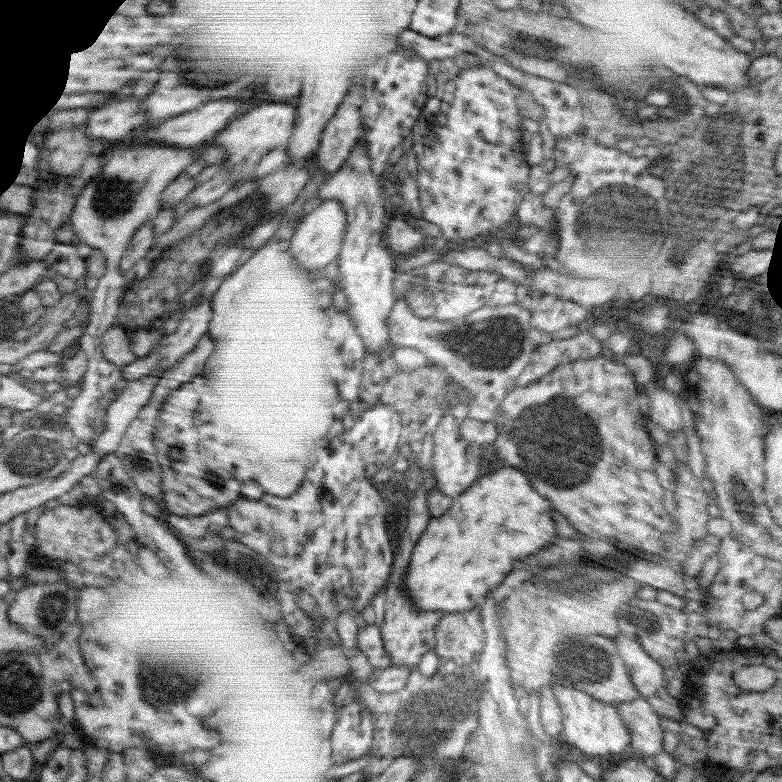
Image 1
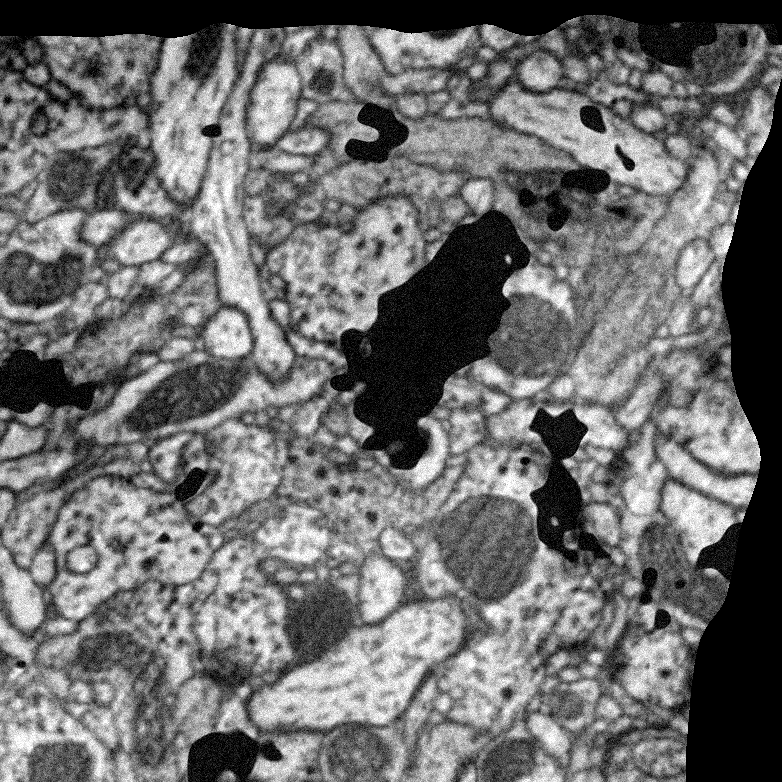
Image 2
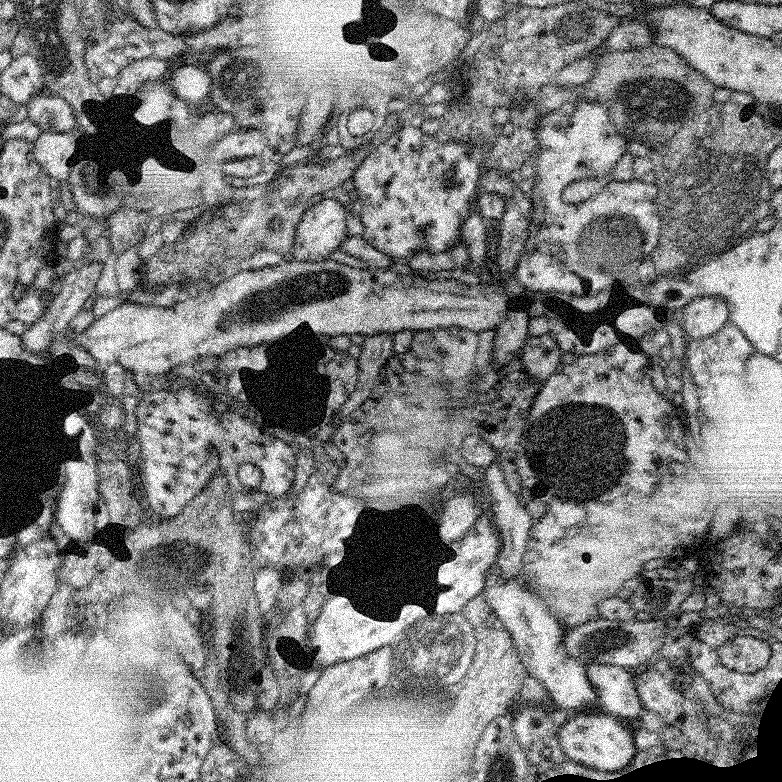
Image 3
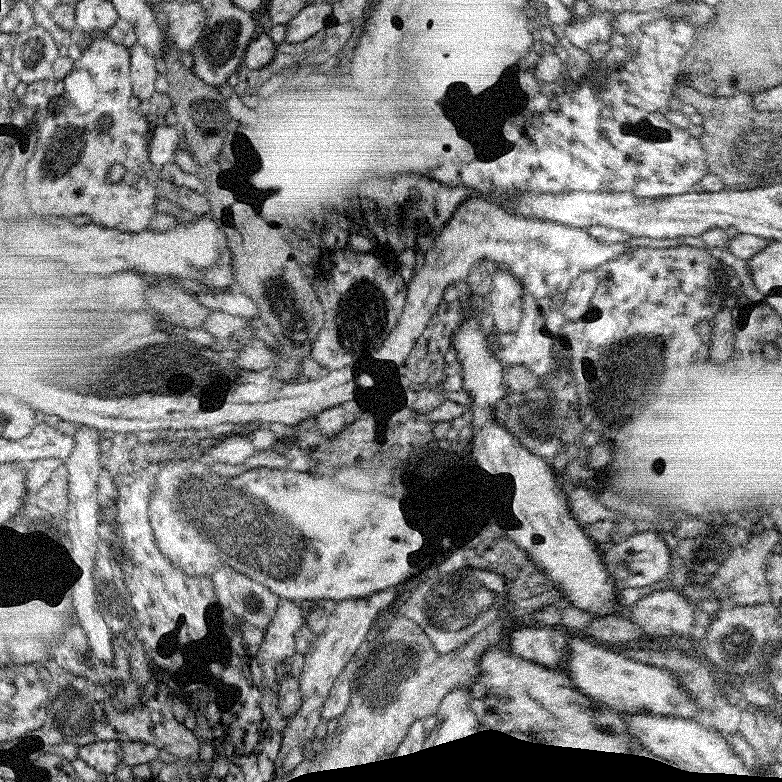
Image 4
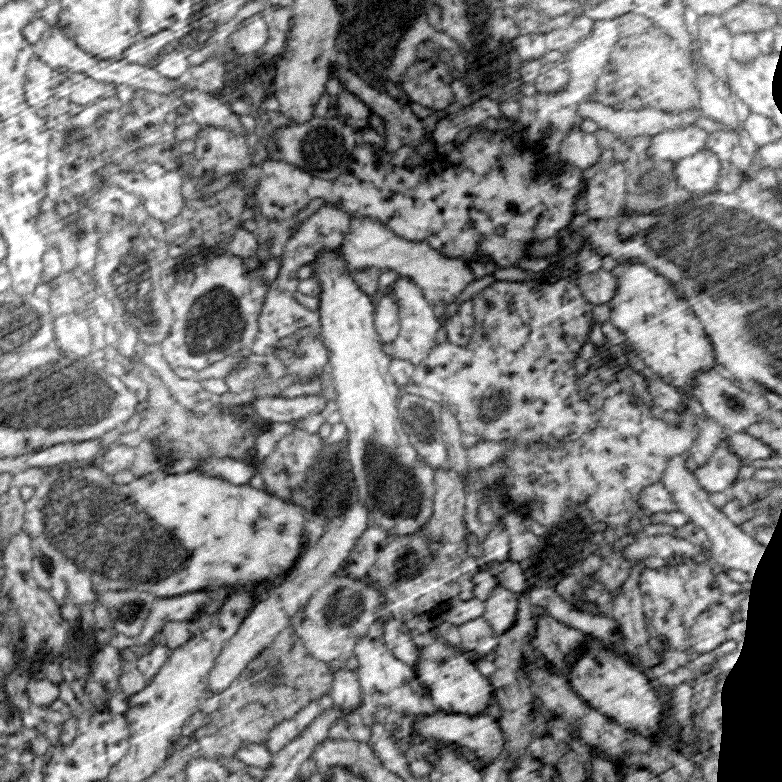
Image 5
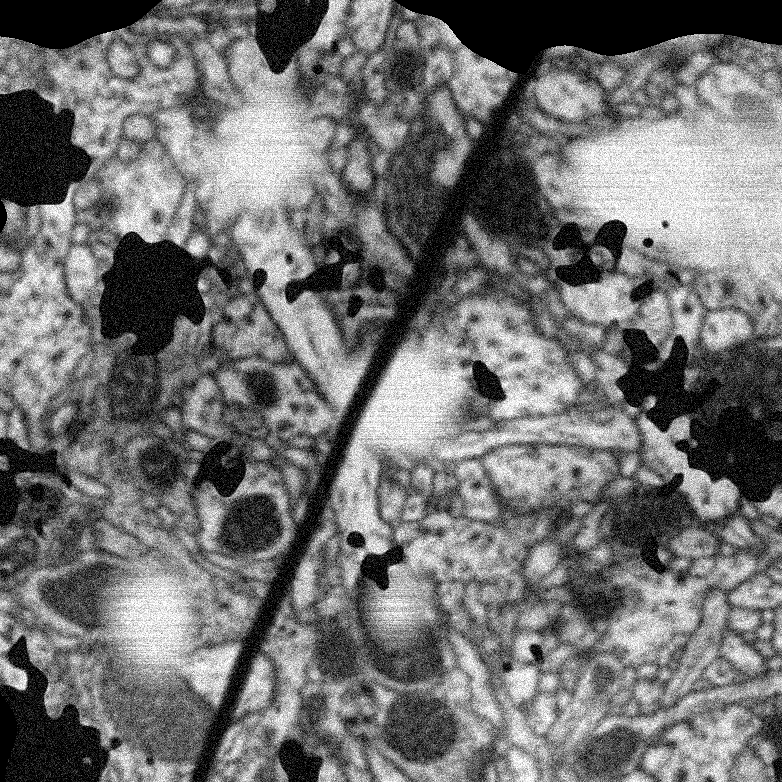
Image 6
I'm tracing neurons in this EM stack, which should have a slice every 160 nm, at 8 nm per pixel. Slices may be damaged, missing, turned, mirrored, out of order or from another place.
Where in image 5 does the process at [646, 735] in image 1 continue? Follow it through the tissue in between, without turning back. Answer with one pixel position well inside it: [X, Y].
[499, 607]

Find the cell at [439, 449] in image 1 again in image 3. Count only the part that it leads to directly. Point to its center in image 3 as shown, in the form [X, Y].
[458, 520]

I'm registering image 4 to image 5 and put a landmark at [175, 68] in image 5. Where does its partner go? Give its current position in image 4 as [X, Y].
[254, 55]

